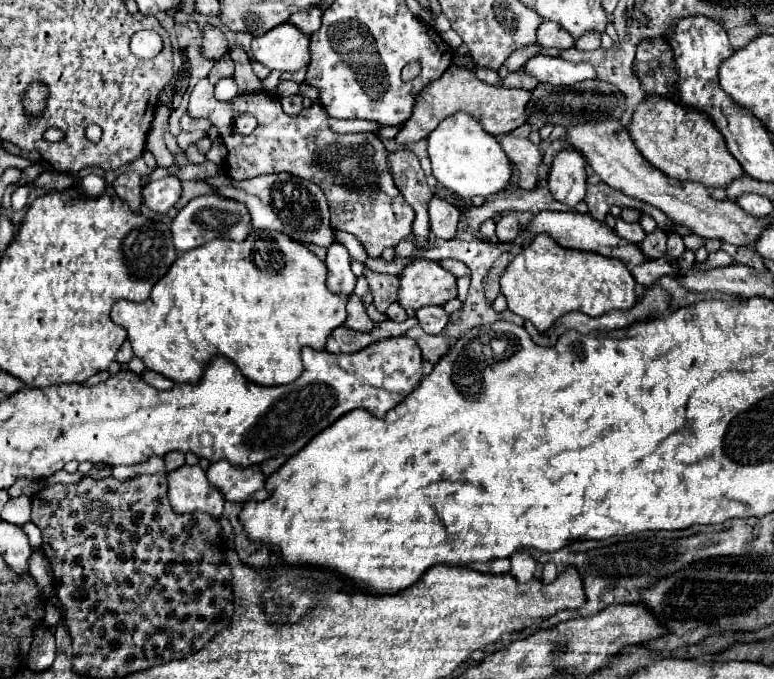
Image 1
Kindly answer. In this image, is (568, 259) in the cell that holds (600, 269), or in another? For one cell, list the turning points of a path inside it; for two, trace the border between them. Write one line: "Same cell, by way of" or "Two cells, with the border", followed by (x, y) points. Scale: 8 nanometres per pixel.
Same cell, by way of (586, 256)

